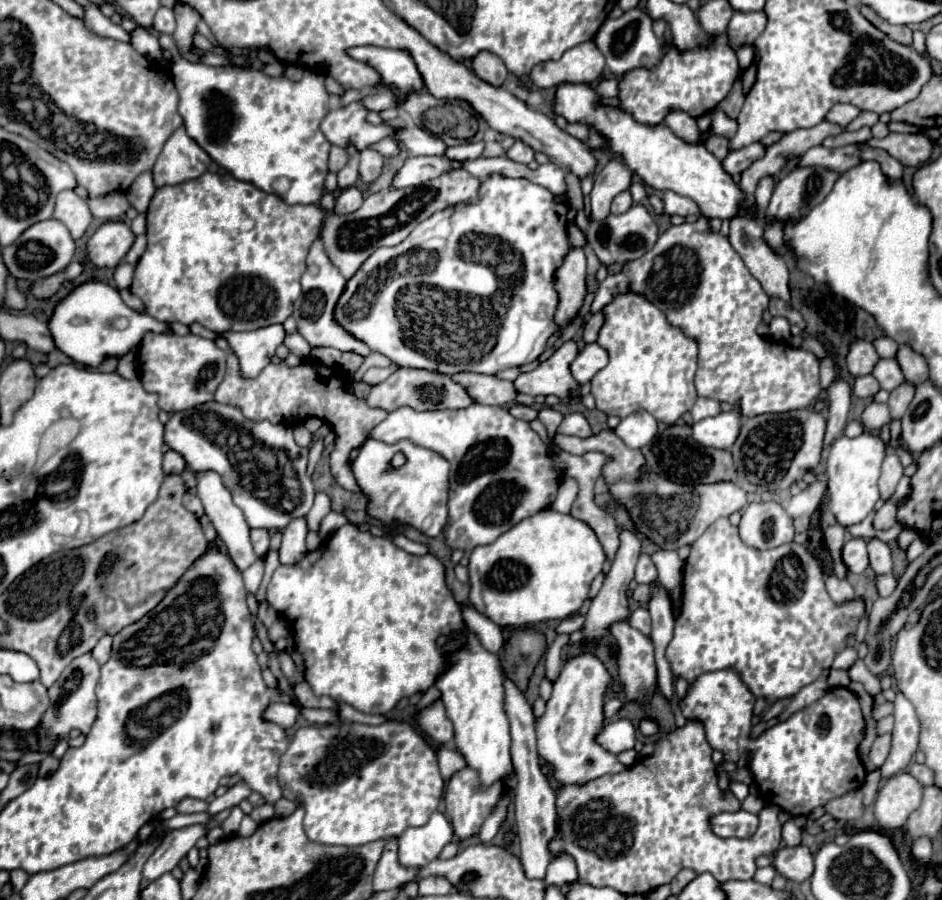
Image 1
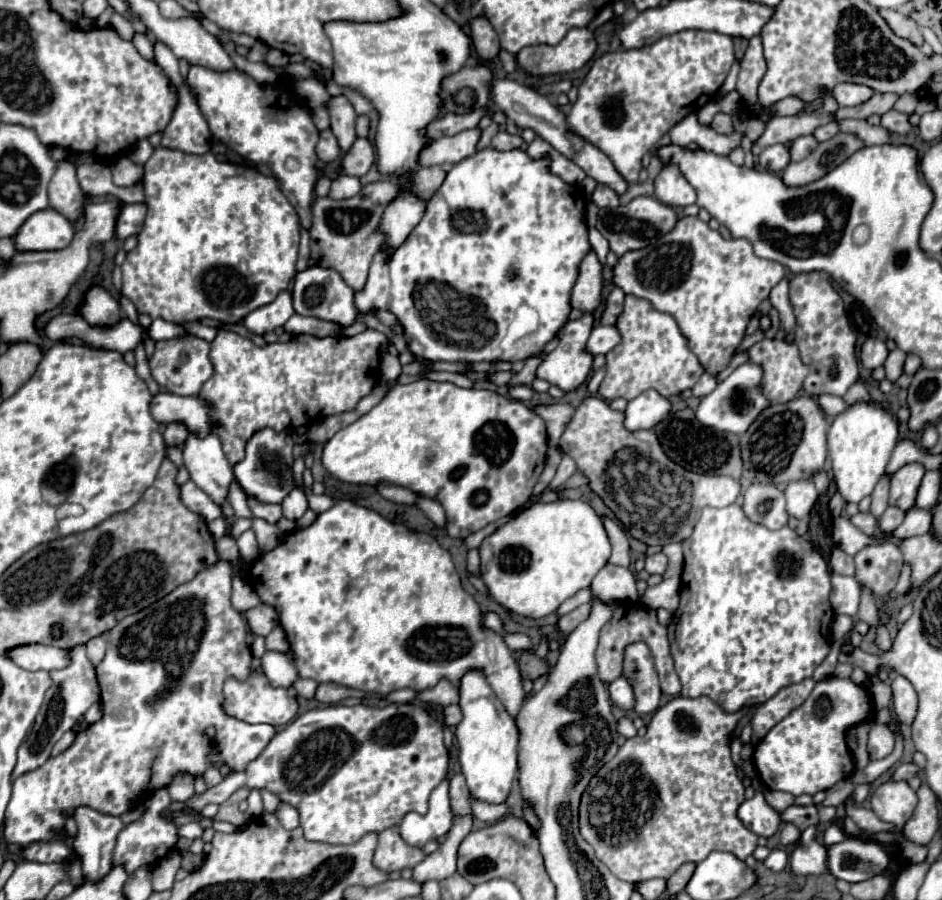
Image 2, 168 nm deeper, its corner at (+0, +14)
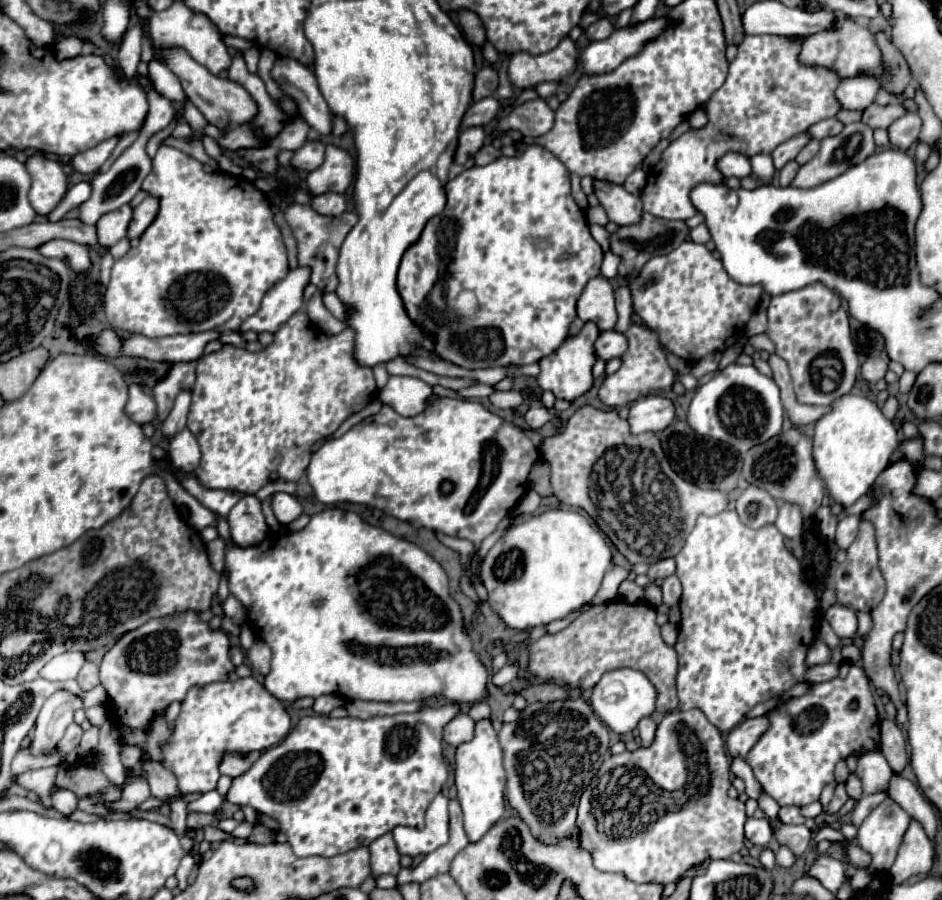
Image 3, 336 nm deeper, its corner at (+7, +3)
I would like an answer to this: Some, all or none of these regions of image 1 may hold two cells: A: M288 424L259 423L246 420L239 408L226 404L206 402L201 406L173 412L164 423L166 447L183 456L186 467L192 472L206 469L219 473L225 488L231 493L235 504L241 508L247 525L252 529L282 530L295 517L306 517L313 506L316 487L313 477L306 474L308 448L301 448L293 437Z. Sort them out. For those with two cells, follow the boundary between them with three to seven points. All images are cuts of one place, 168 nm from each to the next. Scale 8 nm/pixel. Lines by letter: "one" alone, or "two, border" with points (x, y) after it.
A: one

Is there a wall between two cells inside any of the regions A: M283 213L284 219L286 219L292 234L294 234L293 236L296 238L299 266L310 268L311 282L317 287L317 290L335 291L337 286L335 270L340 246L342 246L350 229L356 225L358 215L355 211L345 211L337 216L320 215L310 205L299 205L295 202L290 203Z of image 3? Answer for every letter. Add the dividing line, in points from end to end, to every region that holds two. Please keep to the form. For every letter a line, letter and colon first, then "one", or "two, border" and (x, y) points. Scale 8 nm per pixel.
A: one

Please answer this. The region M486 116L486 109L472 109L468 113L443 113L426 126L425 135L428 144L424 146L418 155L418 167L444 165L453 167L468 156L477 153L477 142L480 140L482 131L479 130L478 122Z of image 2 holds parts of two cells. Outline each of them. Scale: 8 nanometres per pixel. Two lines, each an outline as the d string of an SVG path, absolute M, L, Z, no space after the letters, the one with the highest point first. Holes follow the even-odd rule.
M472 109L468 113L443 113L426 126L425 135L428 141L433 141L442 136L459 134L463 130L478 127L478 122L486 116L486 109Z
M475 127L463 130L459 134L428 141L428 144L419 152L418 167L435 165L453 167L457 162L477 153L477 142L480 140L481 133L479 127Z

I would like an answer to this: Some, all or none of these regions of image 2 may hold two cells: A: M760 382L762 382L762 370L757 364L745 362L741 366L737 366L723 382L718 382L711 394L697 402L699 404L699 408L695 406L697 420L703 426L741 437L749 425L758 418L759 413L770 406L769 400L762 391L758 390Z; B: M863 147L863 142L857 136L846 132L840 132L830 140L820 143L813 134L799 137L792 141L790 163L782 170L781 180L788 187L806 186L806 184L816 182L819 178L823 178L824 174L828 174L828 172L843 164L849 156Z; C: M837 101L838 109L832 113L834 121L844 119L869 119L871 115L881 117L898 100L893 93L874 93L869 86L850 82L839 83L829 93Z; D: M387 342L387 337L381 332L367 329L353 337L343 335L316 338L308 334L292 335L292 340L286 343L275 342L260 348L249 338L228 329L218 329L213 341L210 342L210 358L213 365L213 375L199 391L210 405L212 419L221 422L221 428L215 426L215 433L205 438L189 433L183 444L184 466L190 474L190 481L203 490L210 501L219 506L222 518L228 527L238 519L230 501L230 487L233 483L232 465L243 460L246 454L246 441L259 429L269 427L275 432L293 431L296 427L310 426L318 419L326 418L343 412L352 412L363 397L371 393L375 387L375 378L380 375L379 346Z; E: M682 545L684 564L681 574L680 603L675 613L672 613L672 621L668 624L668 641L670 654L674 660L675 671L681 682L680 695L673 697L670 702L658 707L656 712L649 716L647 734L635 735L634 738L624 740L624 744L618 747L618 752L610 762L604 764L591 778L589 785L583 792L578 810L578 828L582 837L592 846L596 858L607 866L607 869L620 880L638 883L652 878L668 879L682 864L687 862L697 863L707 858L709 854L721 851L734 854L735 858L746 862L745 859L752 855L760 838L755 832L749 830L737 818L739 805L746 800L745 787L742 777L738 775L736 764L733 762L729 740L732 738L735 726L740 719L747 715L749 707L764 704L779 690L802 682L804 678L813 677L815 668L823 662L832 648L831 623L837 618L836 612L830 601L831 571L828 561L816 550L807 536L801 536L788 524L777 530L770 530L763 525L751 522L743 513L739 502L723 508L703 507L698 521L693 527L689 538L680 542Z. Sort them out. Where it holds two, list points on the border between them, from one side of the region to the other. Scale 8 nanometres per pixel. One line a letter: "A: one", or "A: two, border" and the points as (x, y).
A: one
B: two, border (820, 143), (801, 160), (790, 161)
C: two, border (874, 93), (857, 105), (838, 107)
D: two, border (215, 433), (223, 450), (223, 455), (232, 464)
E: two, border (679, 695), (690, 697), (707, 695), (727, 712), (734, 711), (744, 705), (748, 707)

